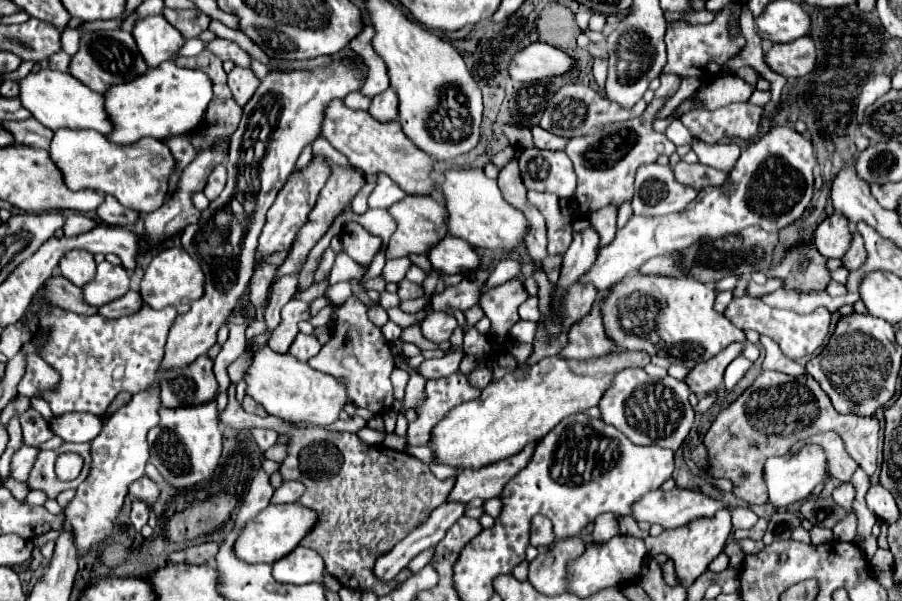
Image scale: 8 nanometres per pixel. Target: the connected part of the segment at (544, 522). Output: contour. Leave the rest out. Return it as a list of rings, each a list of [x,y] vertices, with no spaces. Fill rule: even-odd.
[[[544,516],[532,518],[530,526],[530,544],[532,546],[542,546],[542,544],[552,544],[554,542],[554,532],[552,532],[552,522]]]

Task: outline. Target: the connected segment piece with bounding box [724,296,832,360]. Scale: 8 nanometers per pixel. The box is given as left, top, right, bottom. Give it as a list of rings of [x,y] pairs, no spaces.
[[[748,296],[732,298],[732,302],[728,304],[724,314],[732,324],[736,324],[742,330],[756,330],[764,336],[770,336],[780,346],[784,356],[790,358],[790,360],[800,360],[808,354],[814,354],[820,348],[820,344],[824,342],[824,338],[828,334],[828,328],[830,328],[830,320],[832,320],[832,312],[824,306],[818,306],[810,314],[798,314],[798,312],[792,312],[792,310],[772,308],[772,306],[764,304],[764,300],[748,298]]]

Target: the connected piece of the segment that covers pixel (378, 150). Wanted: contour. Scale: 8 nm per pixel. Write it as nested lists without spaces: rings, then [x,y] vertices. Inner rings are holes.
[[[330,102],[324,124],[322,124],[322,136],[340,150],[352,166],[360,168],[366,176],[386,174],[390,176],[406,194],[436,194],[438,184],[432,180],[432,158],[418,150],[408,138],[404,136],[400,128],[400,120],[394,118],[392,122],[376,122],[368,112],[350,110],[344,106],[344,102]]]

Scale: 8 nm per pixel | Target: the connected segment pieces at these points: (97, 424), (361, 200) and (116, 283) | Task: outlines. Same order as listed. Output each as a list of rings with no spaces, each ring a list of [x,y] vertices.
[[[72,412],[58,416],[50,422],[50,428],[56,436],[66,442],[92,442],[102,430],[102,418],[84,412]]]
[[[368,177],[366,185],[358,192],[352,200],[352,210],[355,214],[362,215],[368,210],[368,197],[375,187],[375,178]]]
[[[102,262],[102,264],[98,264],[96,278],[92,282],[88,282],[86,286],[82,286],[84,300],[92,306],[104,306],[104,304],[124,296],[130,290],[128,284],[130,284],[130,278],[128,278],[128,272],[124,270],[124,266],[114,266],[110,262]]]

